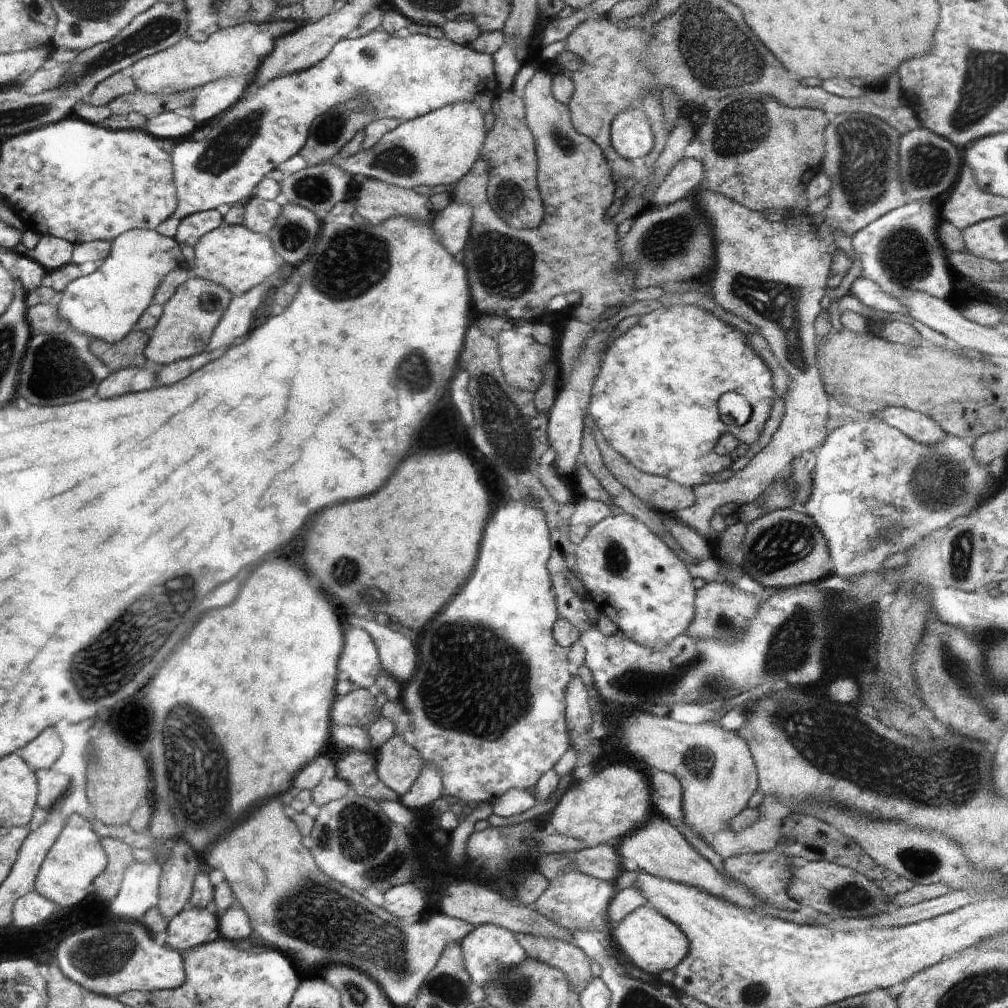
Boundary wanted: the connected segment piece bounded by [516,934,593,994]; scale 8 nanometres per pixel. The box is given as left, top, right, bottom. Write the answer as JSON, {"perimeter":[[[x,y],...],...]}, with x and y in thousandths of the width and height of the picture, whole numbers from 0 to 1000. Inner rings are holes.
{"perimeter":[[[512,927],[512,931],[523,948],[560,964],[560,968],[565,972],[565,980],[572,986],[585,976],[588,970],[585,964],[586,952],[569,936],[528,927]]]}

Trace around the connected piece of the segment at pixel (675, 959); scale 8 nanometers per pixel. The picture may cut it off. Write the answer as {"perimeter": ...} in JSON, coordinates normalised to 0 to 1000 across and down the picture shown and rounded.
{"perimeter":[[[643,897],[631,901],[629,905],[618,911],[606,925],[606,931],[625,950],[627,956],[646,969],[659,962],[668,963],[685,942],[685,935],[681,927],[664,911],[657,909],[653,903],[649,903]]]}

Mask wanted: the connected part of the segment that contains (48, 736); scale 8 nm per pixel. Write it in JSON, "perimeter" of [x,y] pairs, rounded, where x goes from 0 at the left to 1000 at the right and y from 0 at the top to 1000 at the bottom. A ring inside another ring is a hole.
{"perimeter":[[[50,722],[46,724],[46,728],[42,728],[42,732],[36,732],[34,736],[30,736],[30,740],[24,740],[18,746],[22,748],[22,754],[30,756],[30,760],[34,760],[36,764],[40,762],[48,764],[60,751],[62,738],[58,728]]]}

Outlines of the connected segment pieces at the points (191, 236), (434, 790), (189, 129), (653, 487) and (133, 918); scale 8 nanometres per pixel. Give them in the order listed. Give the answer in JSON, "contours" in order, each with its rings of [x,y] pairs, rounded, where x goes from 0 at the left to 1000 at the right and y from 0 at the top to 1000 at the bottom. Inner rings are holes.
{"contours":[[[[215,207],[195,210],[181,217],[173,236],[178,242],[187,242],[187,244],[192,245],[200,234],[214,228],[221,221],[221,214]]],[[[423,757],[417,768],[419,770],[415,770],[407,784],[398,791],[397,795],[403,802],[421,802],[438,790],[437,768]]],[[[181,106],[177,109],[162,111],[146,119],[143,130],[158,139],[163,138],[176,142],[187,133],[190,133],[196,126],[196,123],[190,119],[187,106]]],[[[591,422],[587,423],[585,427],[587,427],[589,435],[592,436],[591,442],[593,442],[597,450],[599,462],[603,464],[604,469],[629,490],[629,492],[637,496],[637,498],[644,500],[649,505],[661,511],[666,511],[674,506],[685,504],[689,499],[690,493],[688,484],[683,482],[679,484],[679,482],[675,482],[675,480],[671,480],[671,478],[665,478],[665,476],[661,476],[661,474],[657,474],[657,472],[653,474],[653,472],[649,472],[649,470],[643,470],[637,468],[637,466],[633,466],[633,464],[629,464],[617,450],[613,450],[613,448],[601,438],[601,435],[593,430]]],[[[152,850],[149,855],[139,855],[133,853],[125,861],[117,887],[110,893],[109,899],[105,901],[105,906],[117,913],[129,913],[129,915],[139,915],[139,912],[149,903],[156,899],[158,893],[160,858]]]]}

